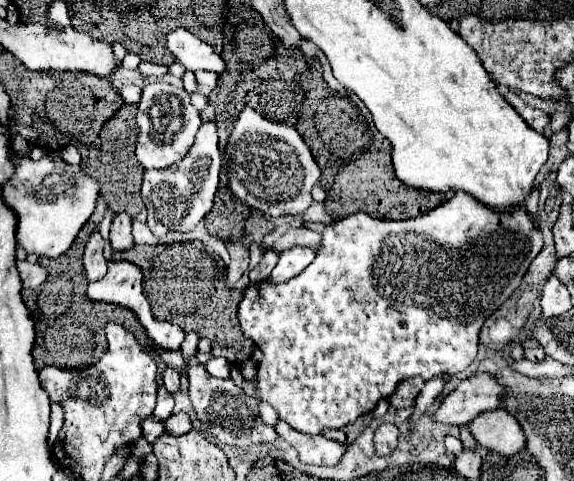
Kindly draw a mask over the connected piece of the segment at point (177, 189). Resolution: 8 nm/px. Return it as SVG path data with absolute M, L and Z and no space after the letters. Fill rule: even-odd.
M212 121L202 123L190 153L172 167L148 169L142 181L142 201L148 209L148 227L156 237L164 237L170 231L192 231L204 215L212 209L212 199L218 187L218 175L222 167L222 157L218 149L216 125Z

